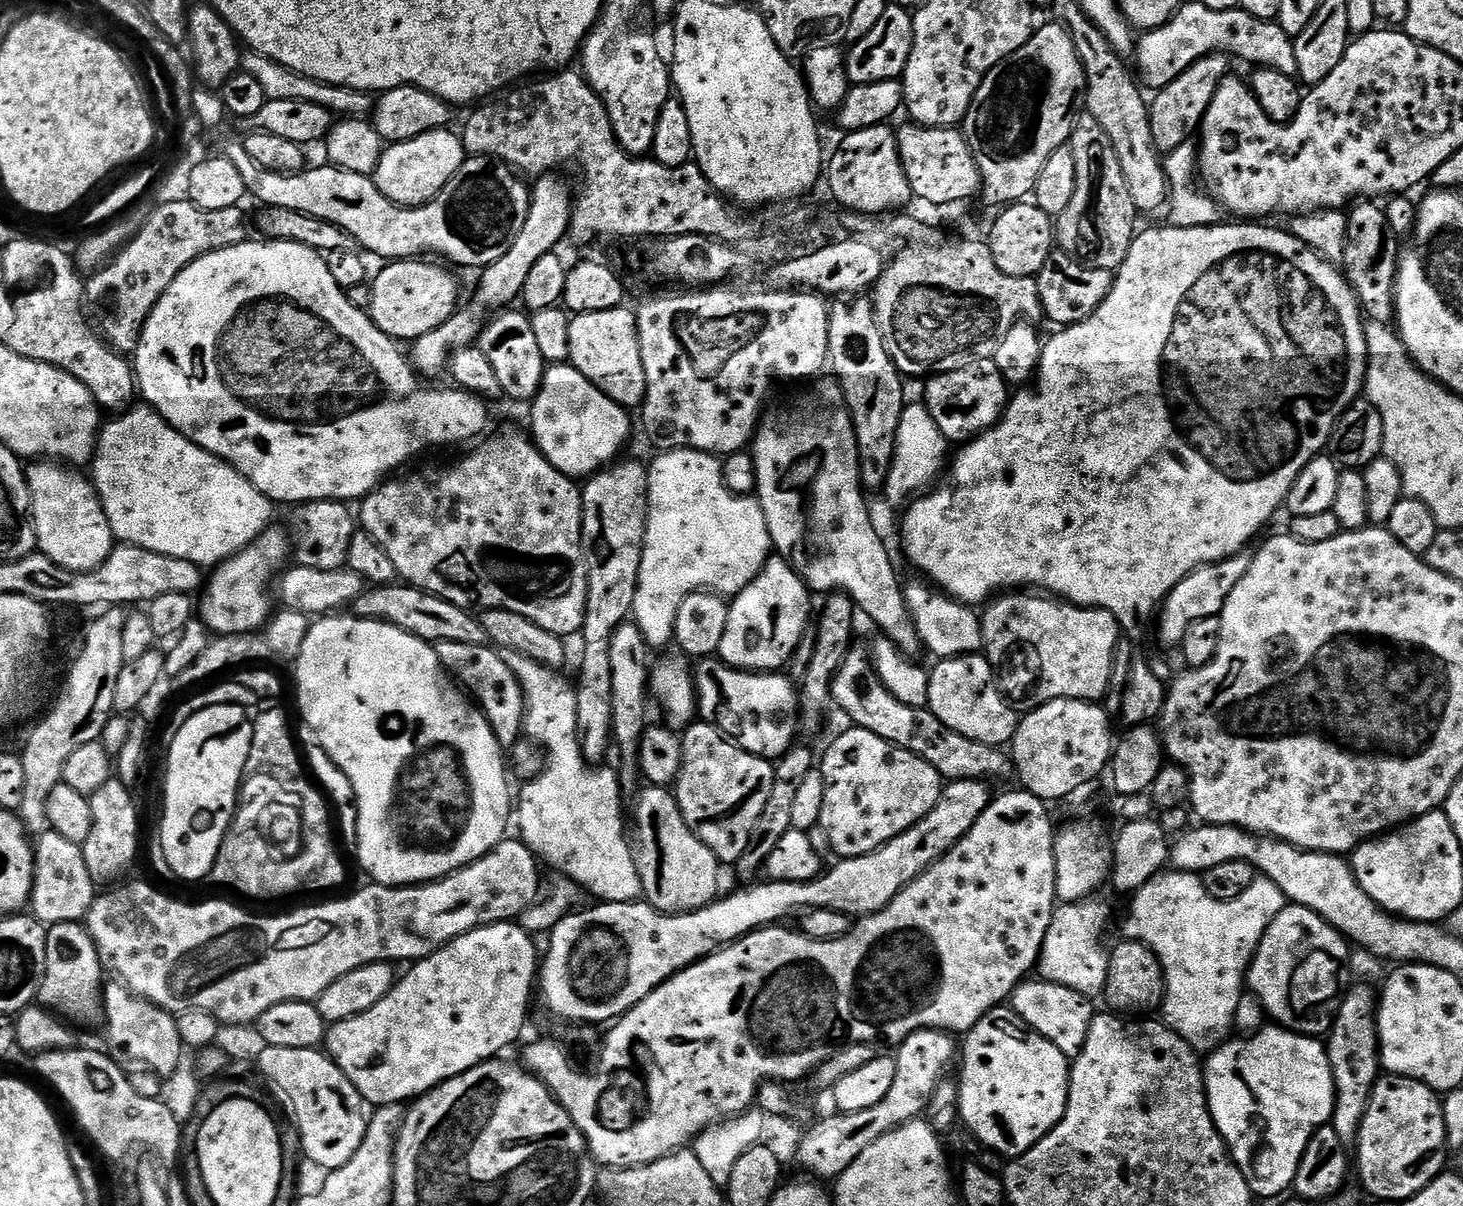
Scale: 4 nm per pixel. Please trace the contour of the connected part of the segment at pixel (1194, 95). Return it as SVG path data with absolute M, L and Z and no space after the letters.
M1211 52L1206 58L1194 62L1190 70L1182 70L1170 86L1159 89L1150 100L1150 126L1154 134L1154 146L1161 154L1170 153L1197 135L1206 110L1224 77L1229 75L1229 57L1222 52Z

